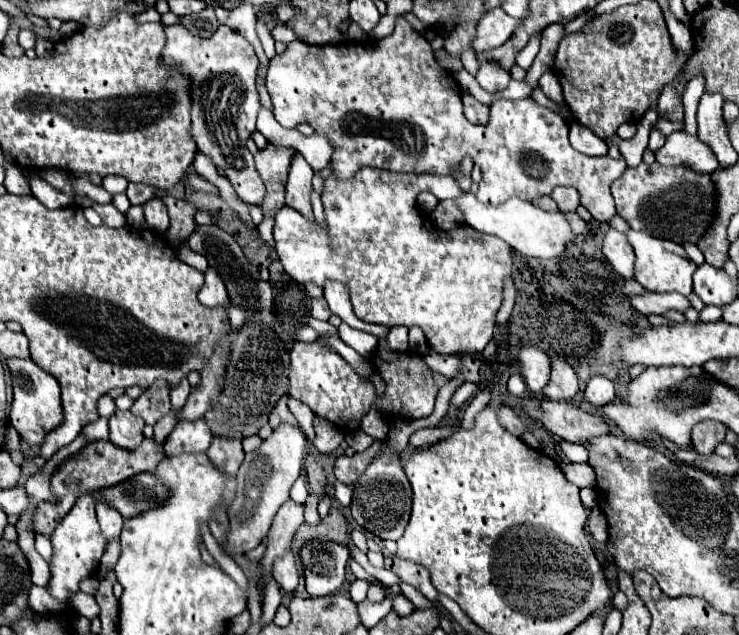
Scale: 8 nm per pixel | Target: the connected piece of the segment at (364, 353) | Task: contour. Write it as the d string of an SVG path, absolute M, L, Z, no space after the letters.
M341 323L337 329L339 329L339 337L349 347L353 347L361 357L369 357L369 359L373 357L373 351L375 351L375 347L379 343L377 337L373 337L373 335L369 335L365 331L357 331L357 329L349 327L347 323Z

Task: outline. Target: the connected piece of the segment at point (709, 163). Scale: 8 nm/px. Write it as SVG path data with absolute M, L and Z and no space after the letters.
M675 131L667 137L667 143L655 153L657 161L663 165L689 165L691 169L713 173L719 168L719 163L709 145L699 139L685 137L683 131Z

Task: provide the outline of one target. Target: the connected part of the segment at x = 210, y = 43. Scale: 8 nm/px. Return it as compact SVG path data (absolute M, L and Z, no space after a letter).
M171 25L165 31L167 31L167 45L163 51L163 61L183 69L183 73L189 75L193 81L191 117L193 117L193 139L197 141L197 149L209 155L217 167L223 167L225 177L231 181L233 189L245 203L261 205L265 199L265 183L261 181L261 175L257 173L255 163L253 163L253 155L249 153L245 145L247 137L255 131L255 119L259 111L259 93L255 89L255 71L257 71L259 61L257 61L253 45L241 33L225 25L221 25L209 39L193 37L181 25Z

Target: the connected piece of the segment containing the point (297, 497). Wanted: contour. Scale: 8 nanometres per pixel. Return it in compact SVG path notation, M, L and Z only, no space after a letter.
M297 479L293 483L290 490L290 497L297 503L305 503L305 499L307 499L307 487L305 487L303 479Z

